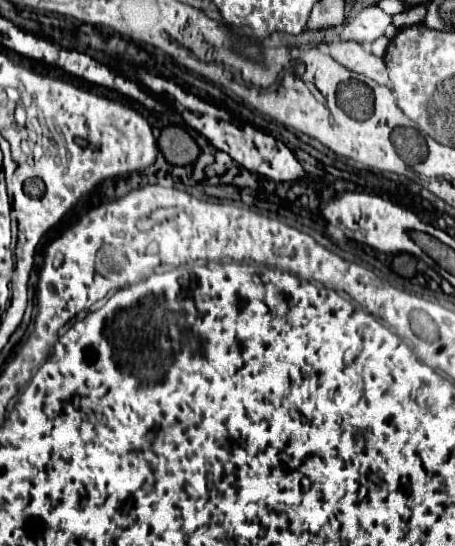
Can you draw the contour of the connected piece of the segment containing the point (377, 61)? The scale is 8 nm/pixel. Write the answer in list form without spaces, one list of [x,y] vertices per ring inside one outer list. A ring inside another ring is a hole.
[[[341,41],[341,43],[329,43],[327,51],[335,61],[345,65],[349,71],[361,73],[361,75],[377,81],[379,85],[387,85],[389,77],[387,77],[385,61],[381,57],[375,57],[373,53],[365,51],[363,45],[359,45],[355,41]]]

